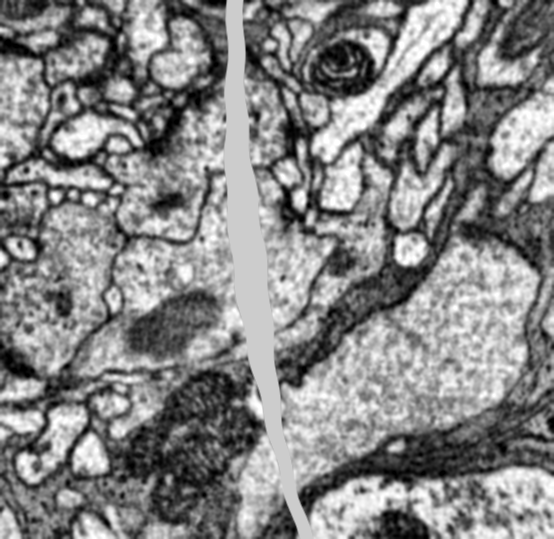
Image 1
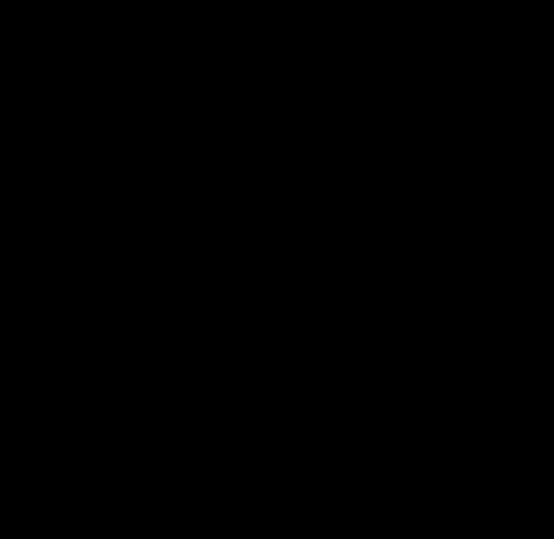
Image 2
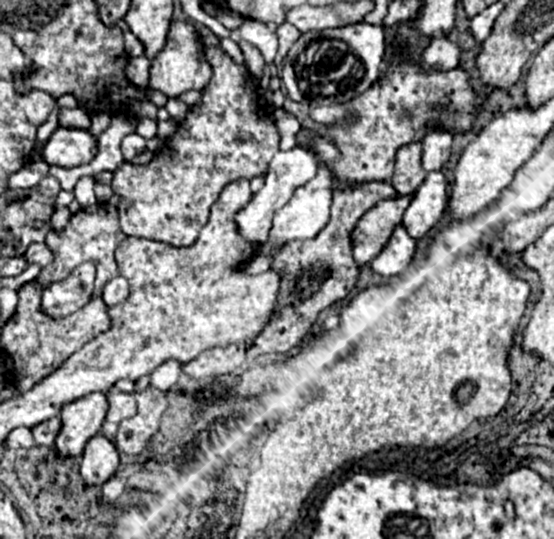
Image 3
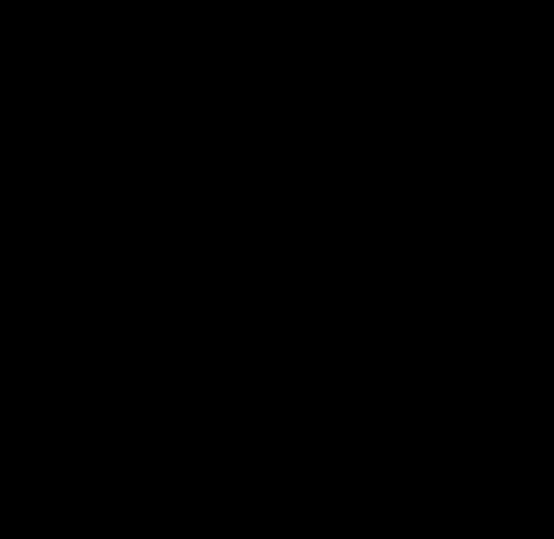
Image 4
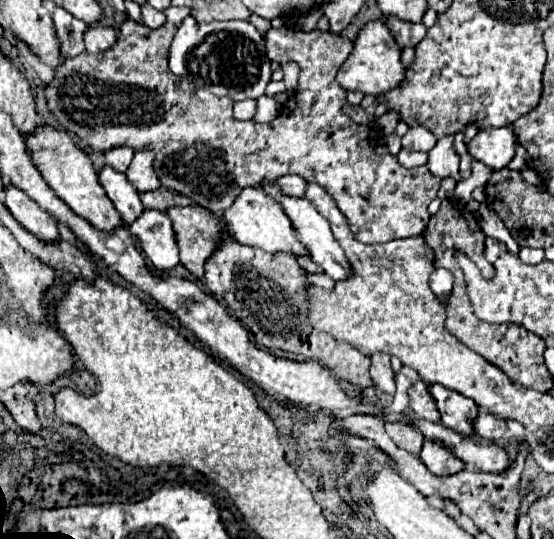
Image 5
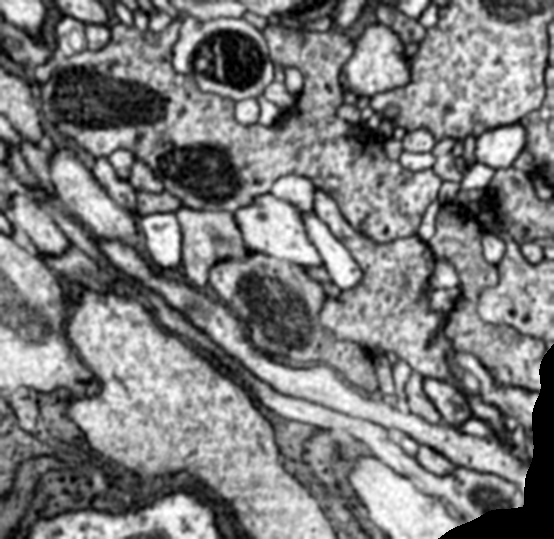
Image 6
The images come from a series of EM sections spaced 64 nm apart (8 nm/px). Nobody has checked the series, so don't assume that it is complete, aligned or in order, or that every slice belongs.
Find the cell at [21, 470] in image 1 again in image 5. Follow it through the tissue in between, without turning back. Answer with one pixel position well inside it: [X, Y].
[457, 413]

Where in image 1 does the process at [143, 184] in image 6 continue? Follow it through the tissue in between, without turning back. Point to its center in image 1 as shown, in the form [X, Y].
[427, 142]

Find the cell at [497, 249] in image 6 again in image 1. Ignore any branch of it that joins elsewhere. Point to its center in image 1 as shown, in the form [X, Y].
[24, 251]

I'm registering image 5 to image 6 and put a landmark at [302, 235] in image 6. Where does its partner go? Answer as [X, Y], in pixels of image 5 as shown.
[302, 235]

